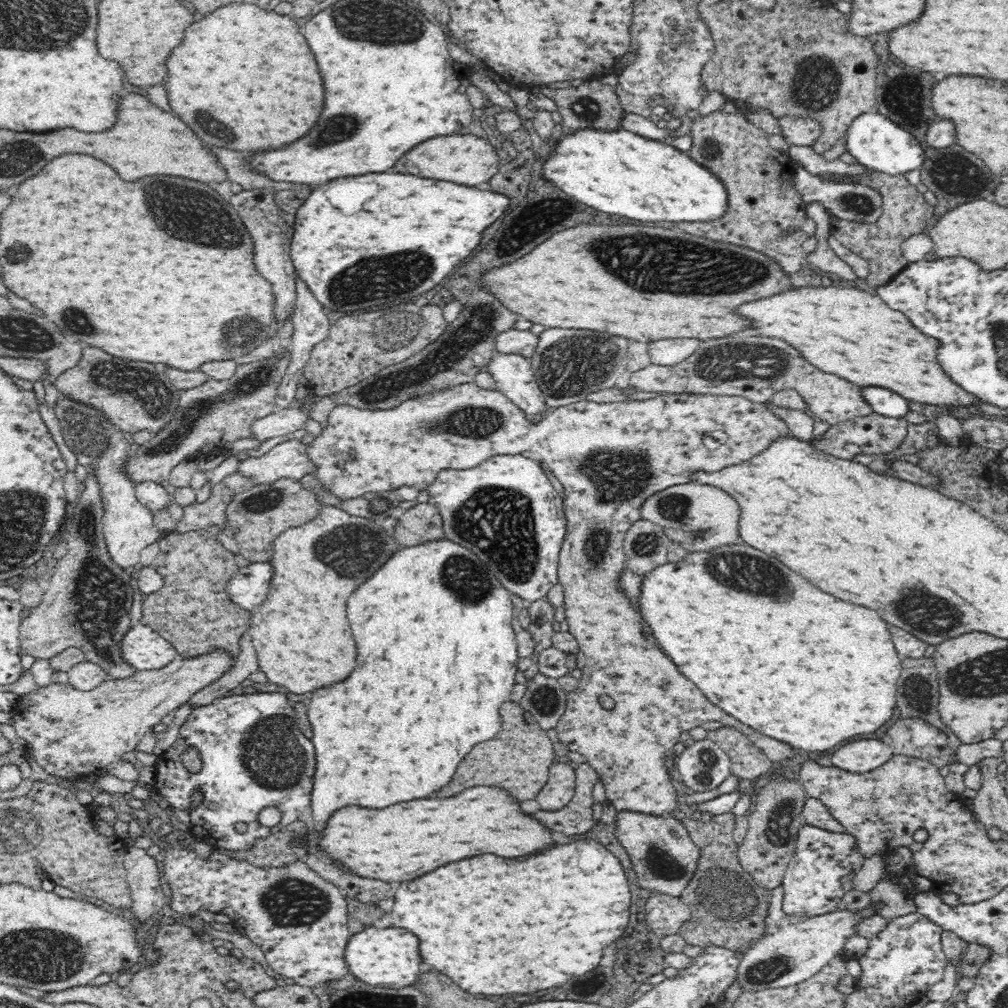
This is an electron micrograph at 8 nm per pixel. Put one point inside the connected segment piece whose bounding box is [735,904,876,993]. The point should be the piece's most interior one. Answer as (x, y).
(793, 953)

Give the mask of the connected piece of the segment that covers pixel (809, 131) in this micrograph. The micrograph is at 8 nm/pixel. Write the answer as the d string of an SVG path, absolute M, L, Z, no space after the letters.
M786 115L778 119L781 135L788 145L812 146L819 137L822 127L813 118Z

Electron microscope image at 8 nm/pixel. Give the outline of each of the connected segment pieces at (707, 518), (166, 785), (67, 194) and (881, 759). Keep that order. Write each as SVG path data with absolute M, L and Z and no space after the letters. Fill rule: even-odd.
M678 484L655 492L640 505L641 518L663 528L667 538L688 552L709 551L724 544L740 544L738 536L738 504L720 488L706 484Z
M285 692L224 695L210 704L192 709L186 722L179 728L176 742L158 756L155 762L155 787L160 796L170 803L172 809L190 810L188 826L195 837L217 850L236 852L246 850L255 840L266 838L291 822L296 822L298 816L311 807L310 794L316 762L314 744L298 728L295 707ZM190 746L200 751L204 763L202 770L196 774L192 774L183 766L182 755ZM194 789L204 792L204 802L197 807L191 806L190 795ZM268 807L276 807L282 813L282 820L276 826L266 827L258 821L260 811ZM238 822L246 824L246 832L236 831Z
M62 154L54 158L52 162L48 162L36 176L28 178L26 182L18 186L18 192L12 196L10 206L2 212L2 228L4 230L14 228L8 232L14 232L14 238L30 250L30 256L26 262L6 264L2 268L2 280L6 288L30 300L36 308L40 308L46 314L48 320L56 322L60 328L66 328L68 342L80 342L80 344L86 342L90 346L102 348L104 352L112 356L126 358L126 360L142 360L142 362L152 362L152 364L162 362L172 368L198 371L204 362L225 361L252 353L254 347L262 345L276 332L278 321L274 316L274 292L270 284L254 268L254 262L252 262L254 252L252 252L250 234L246 232L240 216L234 212L230 201L225 200L220 193L202 182L184 180L178 176L146 176L136 182L124 182L118 178L118 174L108 164L92 156ZM152 208L160 212L162 216L154 218Z
M860 738L855 742L846 744L832 752L832 763L847 772L872 772L882 764L890 762L894 756L892 746L884 744L881 740L868 740Z

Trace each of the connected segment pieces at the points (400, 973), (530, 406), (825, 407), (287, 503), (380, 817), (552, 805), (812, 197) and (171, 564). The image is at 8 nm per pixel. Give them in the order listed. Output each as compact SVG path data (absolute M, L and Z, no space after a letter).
M370 926L350 937L344 951L347 969L353 976L372 986L384 988L404 988L414 984L420 977L420 956L418 956L418 938L412 932L402 928L376 928Z
M496 350L486 370L494 378L497 390L515 406L527 415L546 415L548 406L534 376L529 358Z
M748 332L706 340L694 354L674 366L650 364L631 374L629 388L654 393L740 396L760 404L770 402L779 390L794 389L802 396L814 418L831 425L873 413L862 397L860 385L810 366L798 356L798 350L784 344L784 340L748 336Z
M278 479L272 484L253 485L244 492L237 494L228 504L225 510L227 524L235 530L238 553L244 556L248 562L269 562L273 553L274 540L287 528L292 528L318 516L319 510L324 507L317 499L313 489L306 489L302 483L294 479Z
M486 786L466 788L464 792L444 800L424 798L424 800L392 804L388 808L348 806L334 812L334 816L328 818L324 836L318 840L320 852L332 862L340 862L342 868L348 868L356 876L384 880L384 882L408 882L436 870L438 866L444 866L446 862L456 862L478 854L516 858L522 854L548 848L552 844L554 844L552 832L548 832L542 824L538 824L534 818L524 814L520 810L520 804L512 800L508 792L498 788L486 788Z
M556 763L550 768L546 786L538 792L536 802L542 810L562 810L573 799L576 791L576 772L566 763Z
M803 166L795 169L792 178L792 187L798 191L802 201L807 204L819 202L827 212L838 220L849 220L860 224L874 224L883 212L883 200L880 193L874 187L866 186L860 181L832 181L832 179L822 179L818 175L812 175Z
M204 529L185 533L170 532L163 534L157 541L159 554L151 562L151 567L162 575L164 586L146 595L142 600L140 622L153 628L164 637L180 654L180 657L202 656L216 648L229 652L230 656L240 654L239 640L249 628L250 614L234 604L225 591L231 576L239 569L234 561L234 554L224 548L219 540Z

